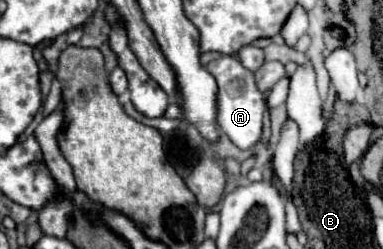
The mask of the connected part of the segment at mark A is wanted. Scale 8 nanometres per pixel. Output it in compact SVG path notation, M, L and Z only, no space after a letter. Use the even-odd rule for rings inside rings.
M219 57L205 67L217 81L217 125L219 129L241 149L251 149L261 139L261 125L265 113L265 101L259 93L253 73L241 65L237 57Z

